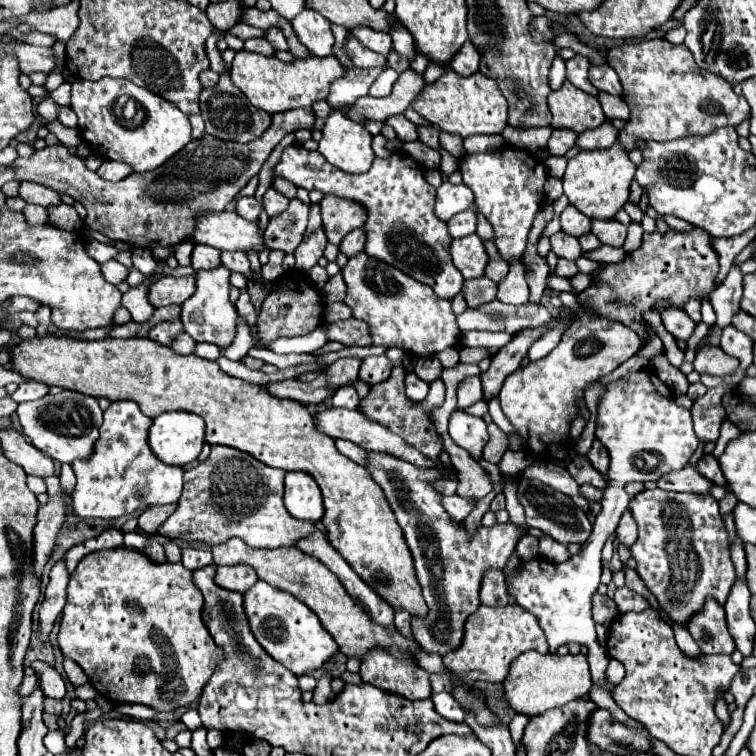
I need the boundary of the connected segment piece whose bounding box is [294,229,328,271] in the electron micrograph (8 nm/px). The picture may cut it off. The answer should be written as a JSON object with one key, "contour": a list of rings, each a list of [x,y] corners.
{"contour":[[[318,229],[314,235],[310,235],[306,241],[302,241],[298,245],[298,249],[294,251],[294,257],[296,257],[296,269],[302,269],[302,271],[310,271],[318,259],[322,257],[324,253],[324,247],[326,247],[326,235],[322,229]]]}

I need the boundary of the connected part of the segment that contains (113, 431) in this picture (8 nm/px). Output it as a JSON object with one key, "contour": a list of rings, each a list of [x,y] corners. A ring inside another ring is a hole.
{"contour":[[[114,401],[104,411],[104,423],[100,425],[100,437],[94,443],[92,455],[72,463],[78,479],[72,493],[72,505],[78,519],[116,519],[120,515],[132,515],[180,499],[184,469],[166,465],[154,455],[148,443],[150,425],[152,419],[144,415],[134,401]]]}

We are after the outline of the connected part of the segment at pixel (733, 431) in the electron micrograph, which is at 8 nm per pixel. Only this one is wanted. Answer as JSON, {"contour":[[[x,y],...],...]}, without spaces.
{"contour":[[[724,419],[722,427],[720,427],[720,437],[718,437],[718,441],[716,441],[716,449],[712,451],[712,455],[714,455],[714,457],[720,457],[720,455],[724,453],[724,449],[726,449],[726,445],[728,445],[728,441],[730,441],[730,439],[736,439],[738,435],[740,435],[738,427],[732,425],[728,419]]]}

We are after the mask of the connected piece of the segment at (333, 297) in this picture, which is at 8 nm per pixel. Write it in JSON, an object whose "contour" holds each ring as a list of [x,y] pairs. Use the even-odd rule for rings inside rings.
{"contour":[[[338,273],[338,275],[330,277],[320,293],[324,295],[326,301],[344,301],[344,297],[346,297],[346,283],[344,283],[342,275]]]}

